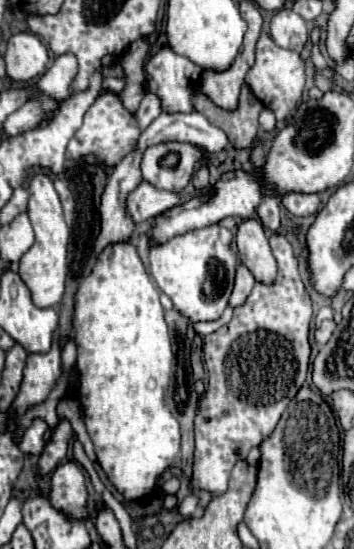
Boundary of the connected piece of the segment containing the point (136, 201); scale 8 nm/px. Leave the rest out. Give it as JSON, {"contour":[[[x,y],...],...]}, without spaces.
{"contour":[[[141,182],[129,196],[127,196],[127,214],[135,224],[153,220],[155,216],[167,212],[169,208],[179,204],[177,194],[169,194],[165,190],[157,190],[149,186],[149,182]]]}

